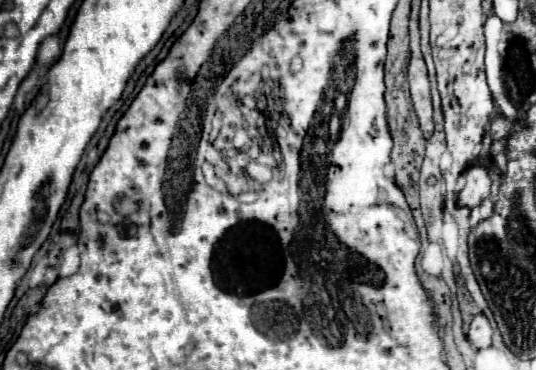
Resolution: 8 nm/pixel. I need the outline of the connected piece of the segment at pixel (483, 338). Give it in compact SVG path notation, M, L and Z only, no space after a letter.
M484 314L474 316L474 320L470 324L470 330L468 330L468 340L476 348L488 348L492 344L492 334L494 334L494 330L492 330L488 318Z

